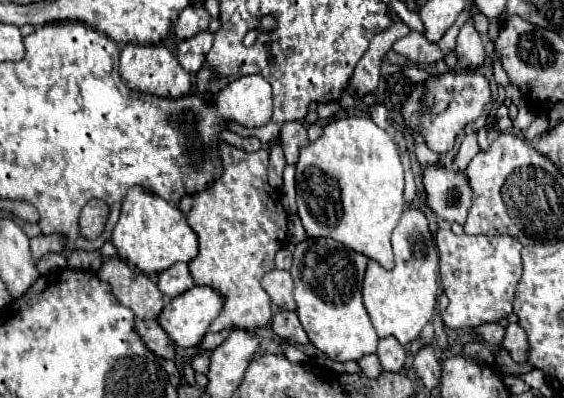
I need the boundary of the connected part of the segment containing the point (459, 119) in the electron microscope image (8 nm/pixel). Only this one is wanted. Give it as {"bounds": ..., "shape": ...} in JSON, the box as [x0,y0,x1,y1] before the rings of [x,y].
{"bounds":[402,71,490,153],"shape":[[[450,71],[436,75],[426,83],[414,85],[408,93],[408,99],[402,103],[402,117],[408,127],[422,131],[422,137],[432,151],[448,153],[454,147],[456,135],[484,113],[484,107],[490,103],[490,99],[490,85],[482,73]]]}

